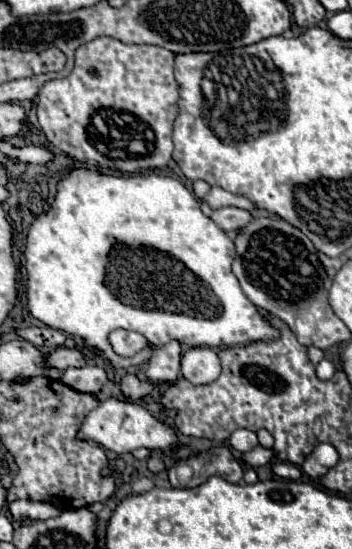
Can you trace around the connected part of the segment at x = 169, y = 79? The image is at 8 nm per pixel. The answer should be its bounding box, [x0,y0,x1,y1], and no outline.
[36,37,178,173]

